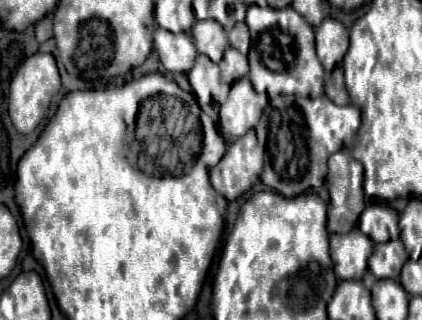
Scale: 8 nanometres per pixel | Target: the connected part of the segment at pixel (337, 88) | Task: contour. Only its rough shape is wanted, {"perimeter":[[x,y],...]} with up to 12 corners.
{"perimeter":[[336,67],[324,83],[324,93],[336,105],[348,105],[342,69]]}

